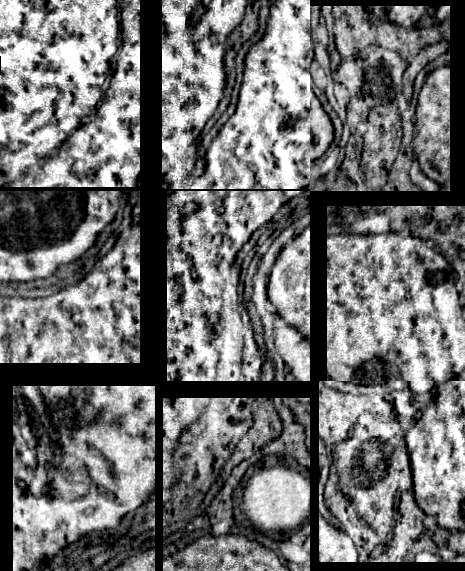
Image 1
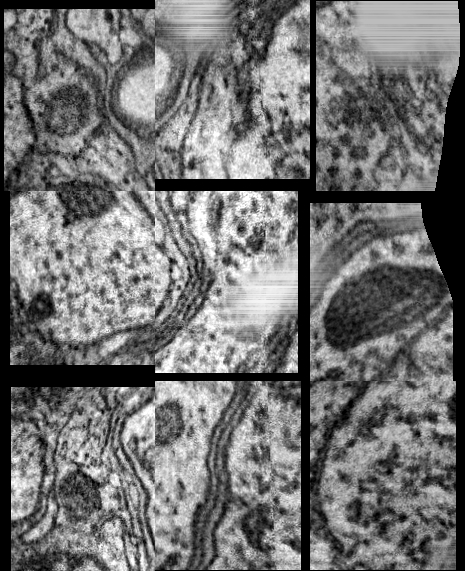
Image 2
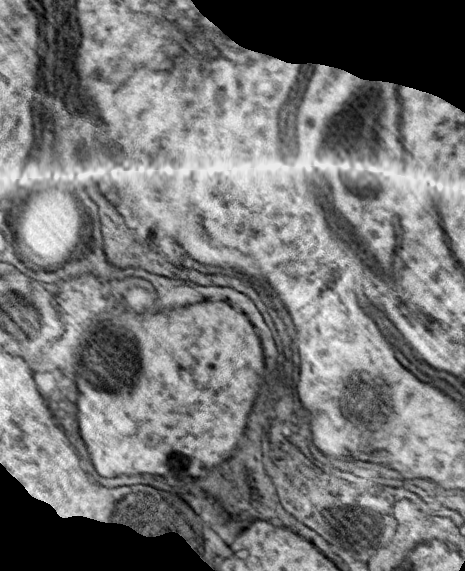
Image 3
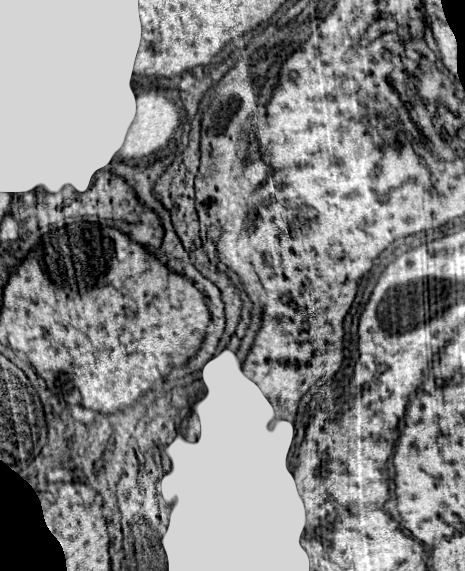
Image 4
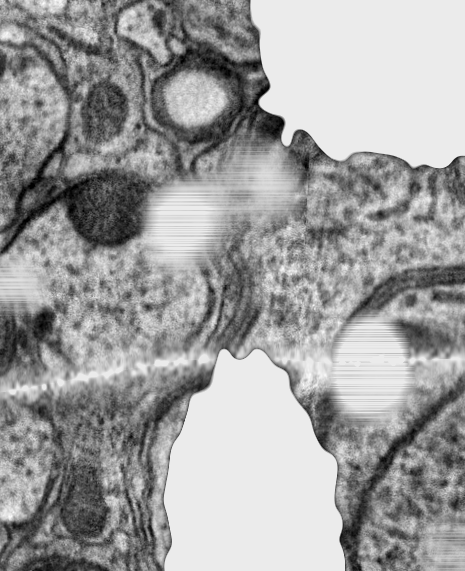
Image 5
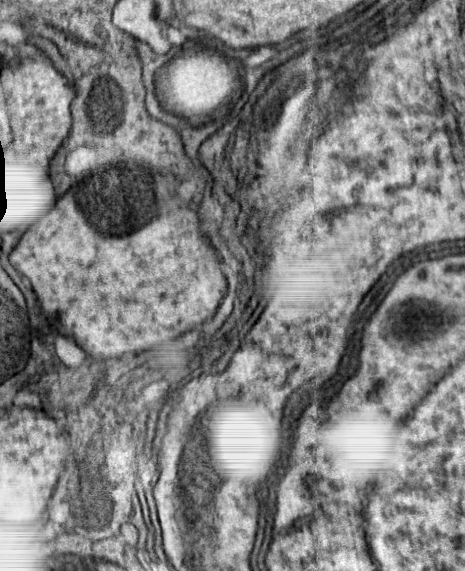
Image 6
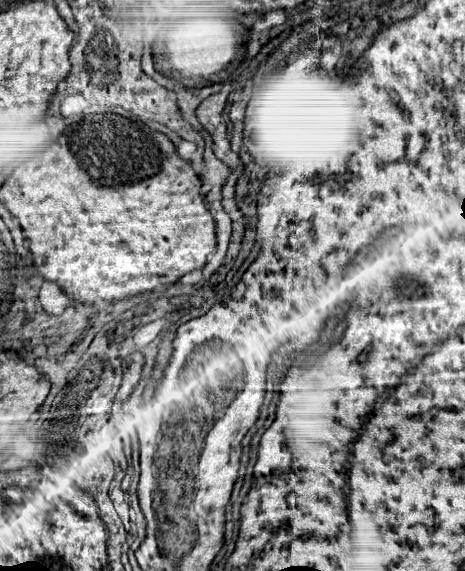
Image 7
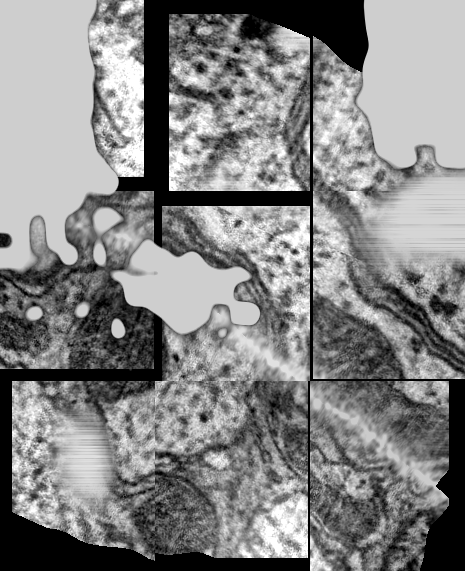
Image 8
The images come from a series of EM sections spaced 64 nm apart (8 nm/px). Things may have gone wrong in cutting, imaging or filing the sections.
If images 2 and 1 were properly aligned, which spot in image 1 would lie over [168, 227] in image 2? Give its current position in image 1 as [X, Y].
[263, 333]

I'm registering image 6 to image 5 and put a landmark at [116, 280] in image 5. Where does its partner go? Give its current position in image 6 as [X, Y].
[128, 273]

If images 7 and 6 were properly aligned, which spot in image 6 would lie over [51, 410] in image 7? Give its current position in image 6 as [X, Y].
[80, 466]

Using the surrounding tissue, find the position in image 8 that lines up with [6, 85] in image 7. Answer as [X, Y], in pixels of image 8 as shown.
[30, 444]

